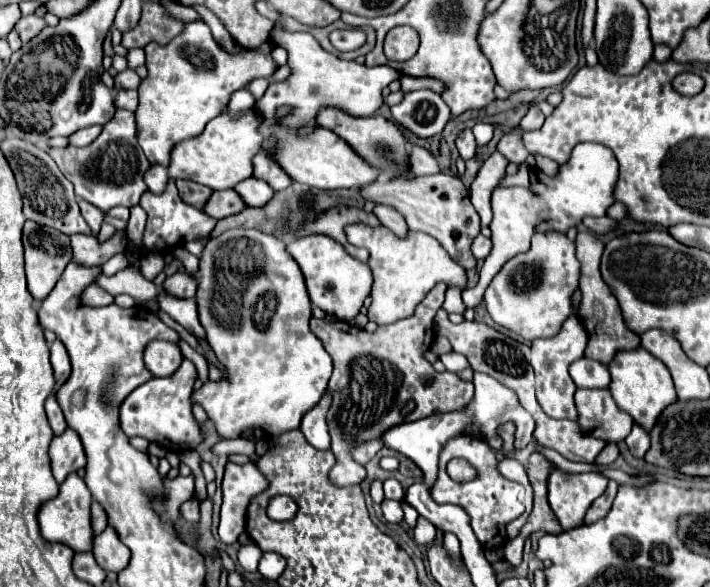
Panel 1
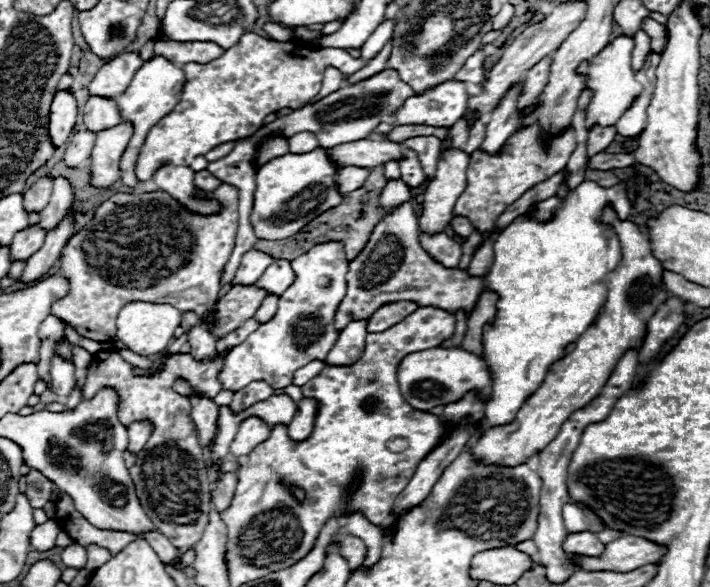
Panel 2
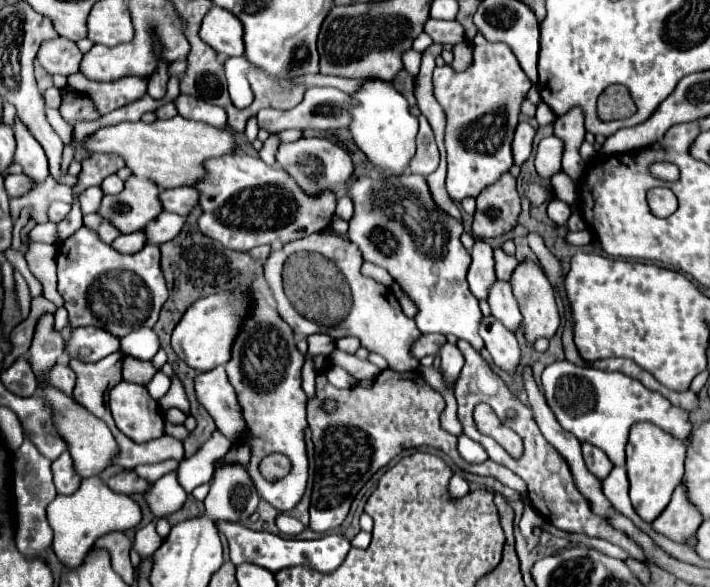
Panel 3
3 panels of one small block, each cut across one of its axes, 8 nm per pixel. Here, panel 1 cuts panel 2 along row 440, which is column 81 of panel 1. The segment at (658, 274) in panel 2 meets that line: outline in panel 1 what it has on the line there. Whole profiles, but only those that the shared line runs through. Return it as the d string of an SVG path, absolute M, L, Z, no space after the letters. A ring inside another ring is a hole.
M68 474L68 478L58 486L58 496L46 500L38 510L38 522L42 536L50 542L62 542L74 552L92 550L92 526L90 526L90 490L78 474Z

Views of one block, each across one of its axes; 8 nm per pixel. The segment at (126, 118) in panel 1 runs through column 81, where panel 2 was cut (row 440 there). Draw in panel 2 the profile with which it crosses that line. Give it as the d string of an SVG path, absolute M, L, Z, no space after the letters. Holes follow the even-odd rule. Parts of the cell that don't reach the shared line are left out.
M102 350L92 356L88 374L86 374L86 384L82 388L84 398L92 398L100 386L114 386L120 392L120 412L118 418L122 424L130 424L140 418L150 418L156 426L152 432L150 440L138 452L136 464L130 468L130 476L134 480L138 498L142 508L146 508L146 516L150 516L152 524L178 548L176 562L182 560L182 556L194 548L194 544L200 540L206 524L208 524L208 514L210 514L210 480L208 472L202 460L202 448L196 440L196 426L190 418L190 402L186 396L180 396L172 390L172 384L178 376L190 380L190 384L214 398L222 384L218 380L218 372L222 370L222 360L230 354L226 352L216 352L210 356L210 360L194 360L190 354L174 354L166 360L164 372L142 378L134 376L132 368L126 360L120 358L116 350Z

